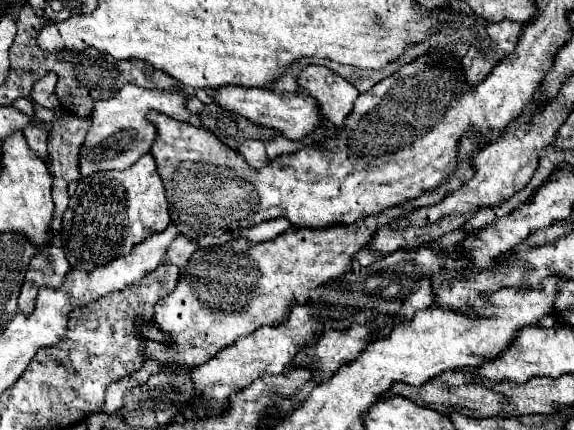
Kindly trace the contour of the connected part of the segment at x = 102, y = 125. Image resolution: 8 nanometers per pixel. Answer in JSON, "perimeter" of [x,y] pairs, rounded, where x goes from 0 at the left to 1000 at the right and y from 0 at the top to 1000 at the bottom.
{"perimeter":[[[216,198],[216,207],[188,230],[188,235],[167,235],[160,249],[160,291],[150,314],[150,328],[139,347],[139,407],[157,412],[167,398],[188,398],[188,393],[220,393],[223,384],[237,379],[251,356],[261,351],[268,323],[272,323],[272,300],[254,281],[254,263],[261,253],[268,258],[289,258],[289,267],[307,267],[310,281],[328,281],[328,258],[324,258],[324,216],[310,212],[261,212],[247,207],[237,198]]]}

